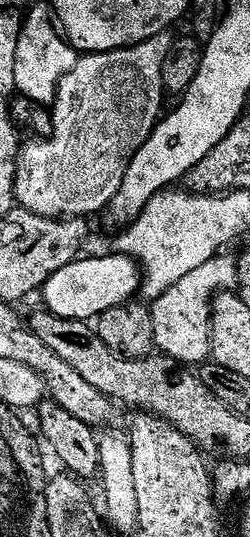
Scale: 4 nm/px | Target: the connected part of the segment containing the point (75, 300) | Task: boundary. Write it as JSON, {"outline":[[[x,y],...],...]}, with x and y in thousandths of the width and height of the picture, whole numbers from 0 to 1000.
{"outline":[[[344,475],[252,495],[236,510],[204,510],[172,538],[176,572],[236,592],[356,600],[460,570],[520,564],[556,536],[552,493],[528,477],[448,475],[356,479]]]}

